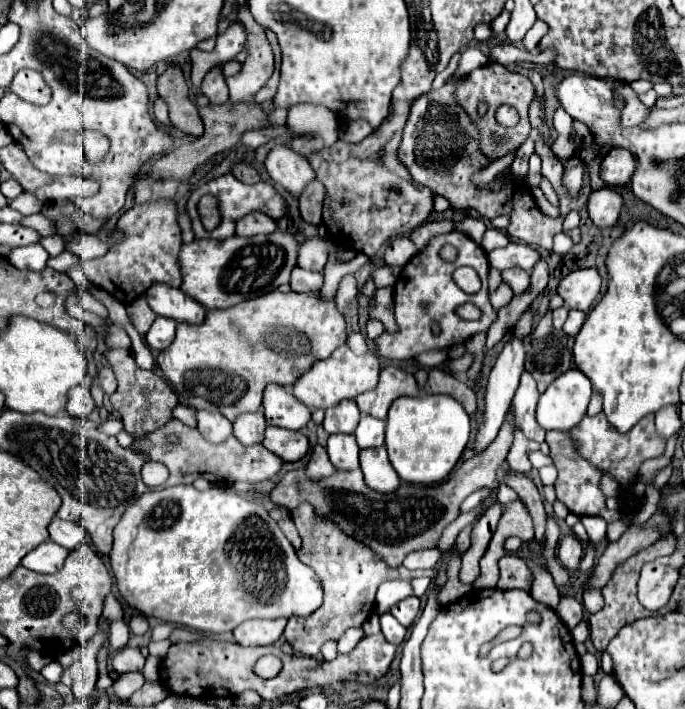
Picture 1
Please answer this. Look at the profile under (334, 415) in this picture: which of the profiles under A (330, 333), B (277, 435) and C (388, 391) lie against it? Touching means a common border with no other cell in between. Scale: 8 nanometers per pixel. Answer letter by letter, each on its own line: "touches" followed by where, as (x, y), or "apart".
A: apart
B: apart
C: touches (357, 406)

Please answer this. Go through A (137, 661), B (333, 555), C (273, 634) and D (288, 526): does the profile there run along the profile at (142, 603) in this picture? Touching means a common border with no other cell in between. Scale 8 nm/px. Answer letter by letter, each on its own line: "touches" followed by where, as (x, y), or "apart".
A: apart
B: touches (320, 583)
C: touches (258, 618)
D: touches (286, 537)

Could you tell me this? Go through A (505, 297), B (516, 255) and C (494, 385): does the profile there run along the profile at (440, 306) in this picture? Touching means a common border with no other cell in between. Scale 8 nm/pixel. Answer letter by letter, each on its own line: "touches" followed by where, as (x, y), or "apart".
A: touches (491, 303)
B: touches (487, 260)
C: apart

